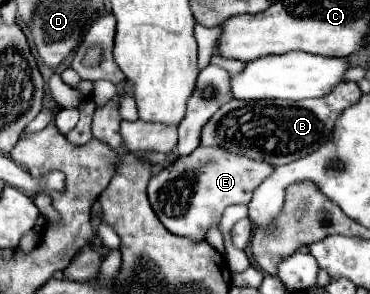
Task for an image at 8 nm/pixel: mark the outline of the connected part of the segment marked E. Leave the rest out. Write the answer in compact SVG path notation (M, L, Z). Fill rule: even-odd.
M197 146L189 156L179 156L149 180L149 202L163 226L183 238L203 240L211 226L217 226L223 210L231 204L249 204L255 188L275 170L265 160L251 160L225 148Z

